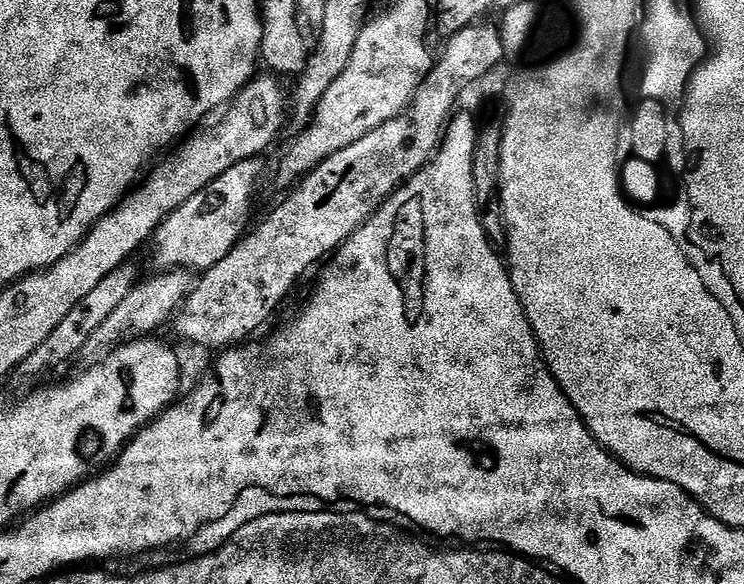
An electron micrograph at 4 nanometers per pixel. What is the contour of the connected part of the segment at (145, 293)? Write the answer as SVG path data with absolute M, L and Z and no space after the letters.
M173 270L152 276L150 280L145 279L137 284L134 290L130 290L129 296L118 305L118 310L114 310L114 314L110 314L110 318L106 318L106 322L102 322L102 326L98 326L94 334L90 334L90 342L86 342L86 346L79 354L79 359L85 360L85 365L99 364L110 355L112 349L127 344L129 340L148 338L159 333L156 331L168 319L169 323L183 308L194 287L193 273L188 270Z

